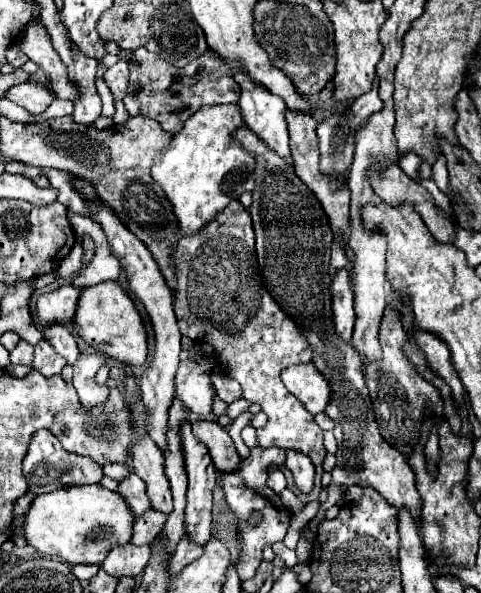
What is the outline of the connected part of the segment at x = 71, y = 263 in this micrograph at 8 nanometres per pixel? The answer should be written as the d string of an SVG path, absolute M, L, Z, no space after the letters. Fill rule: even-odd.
M77 242L77 244L71 248L69 256L61 262L61 266L59 266L59 270L57 270L57 280L65 280L65 278L77 274L77 272L81 270L81 266L83 266L83 256L85 256L83 244Z

